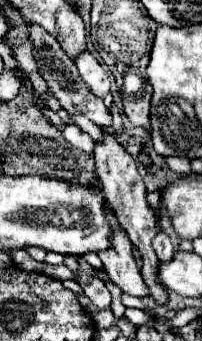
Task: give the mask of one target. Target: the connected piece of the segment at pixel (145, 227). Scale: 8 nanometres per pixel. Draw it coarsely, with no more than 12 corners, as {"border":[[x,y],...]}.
{"border":[[102,129],[96,177],[142,255],[150,295],[166,301],[152,249],[156,217],[134,157]]}

